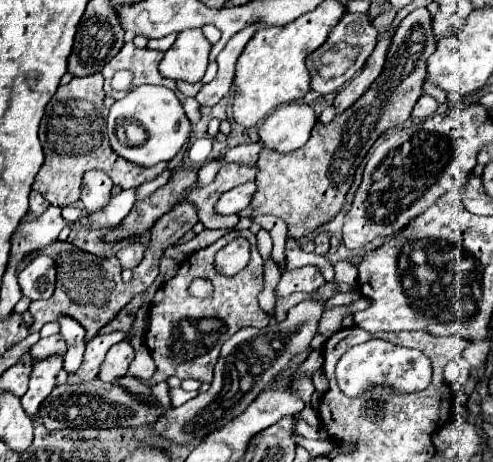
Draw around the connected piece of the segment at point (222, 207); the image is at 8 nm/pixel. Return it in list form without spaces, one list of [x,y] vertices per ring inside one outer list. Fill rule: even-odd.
[[[246,182],[242,186],[236,186],[234,190],[228,190],[216,204],[216,212],[218,214],[238,214],[240,210],[244,210],[248,206],[248,202],[252,200],[256,190],[256,182]]]

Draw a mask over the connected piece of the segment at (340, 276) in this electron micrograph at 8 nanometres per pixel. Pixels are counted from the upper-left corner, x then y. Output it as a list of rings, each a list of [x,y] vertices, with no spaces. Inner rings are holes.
[[[348,259],[339,261],[335,266],[335,280],[339,282],[346,282],[352,287],[357,285],[358,270],[356,267],[352,266]]]

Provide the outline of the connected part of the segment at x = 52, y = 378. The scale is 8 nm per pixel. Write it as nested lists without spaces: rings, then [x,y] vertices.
[[[52,354],[44,360],[38,360],[32,366],[30,372],[30,388],[28,392],[20,398],[22,400],[22,408],[26,410],[28,416],[38,412],[38,406],[42,404],[42,400],[52,392],[54,384],[56,384],[56,376],[62,370],[62,354]]]

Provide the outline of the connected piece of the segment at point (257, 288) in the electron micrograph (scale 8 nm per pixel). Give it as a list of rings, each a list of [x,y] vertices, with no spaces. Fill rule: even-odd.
[[[230,230],[226,236],[222,236],[208,248],[194,252],[190,258],[186,258],[180,264],[180,270],[176,272],[176,276],[158,288],[150,304],[150,328],[146,332],[146,346],[150,350],[150,356],[156,362],[154,382],[164,382],[168,376],[178,376],[180,380],[194,378],[198,382],[212,382],[214,364],[220,356],[222,344],[240,328],[268,326],[270,316],[258,304],[258,294],[264,288],[262,256],[254,252],[248,266],[232,278],[222,276],[214,268],[216,252],[236,236],[246,238],[246,230]],[[200,276],[212,280],[214,284],[214,292],[210,298],[192,298],[188,294],[190,282]]]

